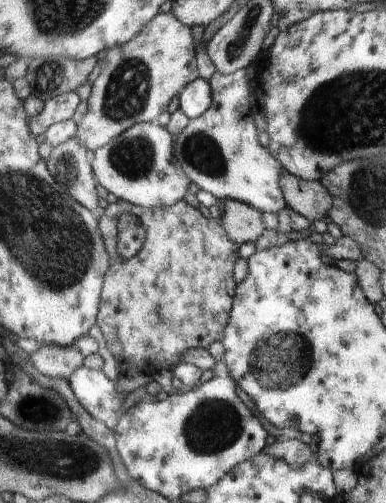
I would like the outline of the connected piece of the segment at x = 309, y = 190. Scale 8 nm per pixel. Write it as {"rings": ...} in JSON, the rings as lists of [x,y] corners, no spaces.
{"rings":[[[282,171],[279,187],[287,205],[311,222],[321,219],[331,209],[331,194],[319,180],[306,180]]]}

